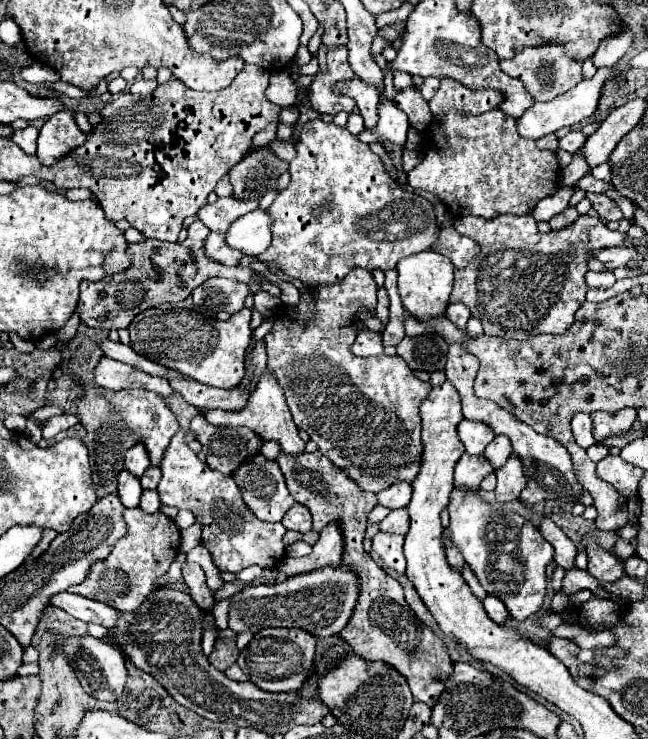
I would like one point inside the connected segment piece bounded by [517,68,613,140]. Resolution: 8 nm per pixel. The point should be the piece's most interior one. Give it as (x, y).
(543, 118)

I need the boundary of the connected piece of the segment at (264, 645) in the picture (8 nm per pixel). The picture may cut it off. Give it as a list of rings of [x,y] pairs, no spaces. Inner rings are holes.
[[[263,628],[239,654],[237,664],[247,678],[267,692],[295,692],[307,680],[315,660],[317,638],[299,628]]]

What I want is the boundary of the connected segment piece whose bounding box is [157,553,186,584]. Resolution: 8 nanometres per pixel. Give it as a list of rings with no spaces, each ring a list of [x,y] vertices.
[[[179,553],[172,562],[166,575],[158,578],[158,584],[167,584],[170,582],[183,580],[181,566],[186,561],[186,554]]]

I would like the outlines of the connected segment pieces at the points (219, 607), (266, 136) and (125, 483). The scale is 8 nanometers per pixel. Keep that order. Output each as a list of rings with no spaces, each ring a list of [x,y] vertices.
[[[231,598],[220,600],[215,603],[212,609],[215,622],[218,628],[226,629],[228,627],[228,615],[231,608]]]
[[[269,126],[265,132],[259,132],[259,134],[253,138],[251,148],[249,148],[247,152],[253,152],[253,148],[263,148],[263,146],[267,146],[267,144],[275,138],[275,132],[277,132],[277,126]]]
[[[127,470],[119,472],[119,498],[121,498],[123,506],[137,508],[141,492],[143,492],[143,488],[141,488],[137,476],[131,476],[131,472],[127,472]]]

